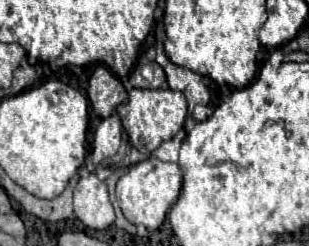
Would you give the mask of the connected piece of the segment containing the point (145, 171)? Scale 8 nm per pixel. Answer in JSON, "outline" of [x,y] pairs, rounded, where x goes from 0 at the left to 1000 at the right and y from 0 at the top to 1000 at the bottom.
{"outline":[[[479,642],[466,659],[427,667],[421,691],[382,732],[375,805],[388,821],[401,878],[427,911],[440,911],[440,919],[460,911],[479,935],[505,935],[524,919],[537,862],[570,821],[570,805],[583,789],[583,756],[589,756],[589,699],[583,699],[576,667],[524,659],[511,642]]]}

